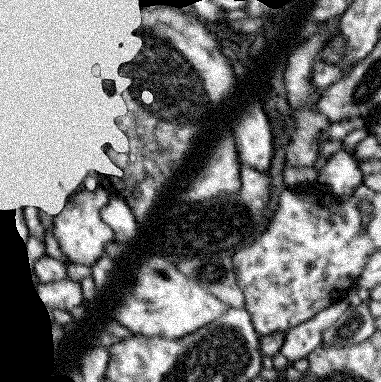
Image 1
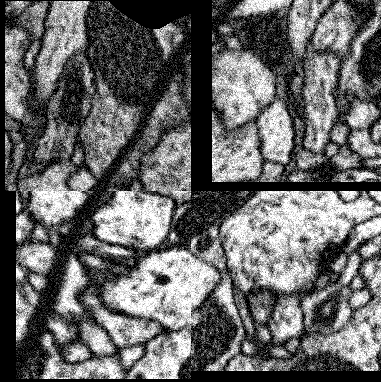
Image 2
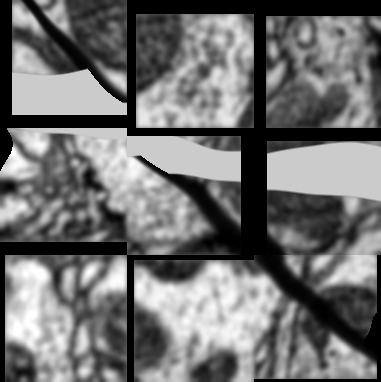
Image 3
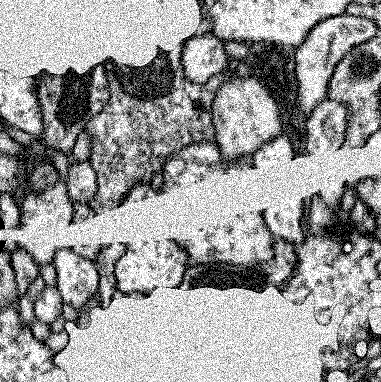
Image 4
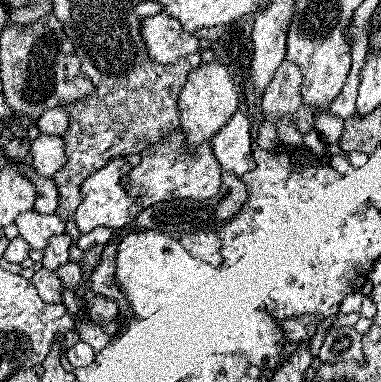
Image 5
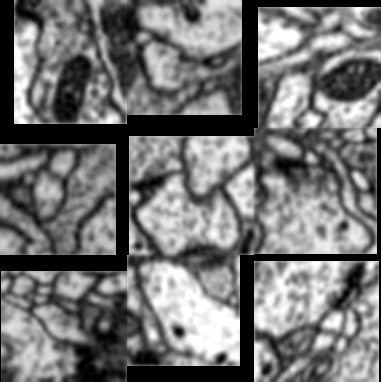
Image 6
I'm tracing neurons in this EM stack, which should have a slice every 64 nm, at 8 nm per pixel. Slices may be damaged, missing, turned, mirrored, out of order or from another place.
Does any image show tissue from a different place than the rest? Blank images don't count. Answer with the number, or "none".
3

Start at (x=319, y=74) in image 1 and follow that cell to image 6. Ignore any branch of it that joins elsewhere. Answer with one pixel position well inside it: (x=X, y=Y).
(x=309, y=122)

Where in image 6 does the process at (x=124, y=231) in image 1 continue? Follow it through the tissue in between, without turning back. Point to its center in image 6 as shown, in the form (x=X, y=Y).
(x=48, y=194)

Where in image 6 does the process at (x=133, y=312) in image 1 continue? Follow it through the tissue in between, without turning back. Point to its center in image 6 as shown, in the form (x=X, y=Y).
(x=190, y=321)

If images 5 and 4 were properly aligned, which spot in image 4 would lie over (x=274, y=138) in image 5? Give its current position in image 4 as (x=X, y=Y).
(x=321, y=201)

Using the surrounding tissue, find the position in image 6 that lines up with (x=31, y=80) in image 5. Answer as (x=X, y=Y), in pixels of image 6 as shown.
(x=61, y=100)

